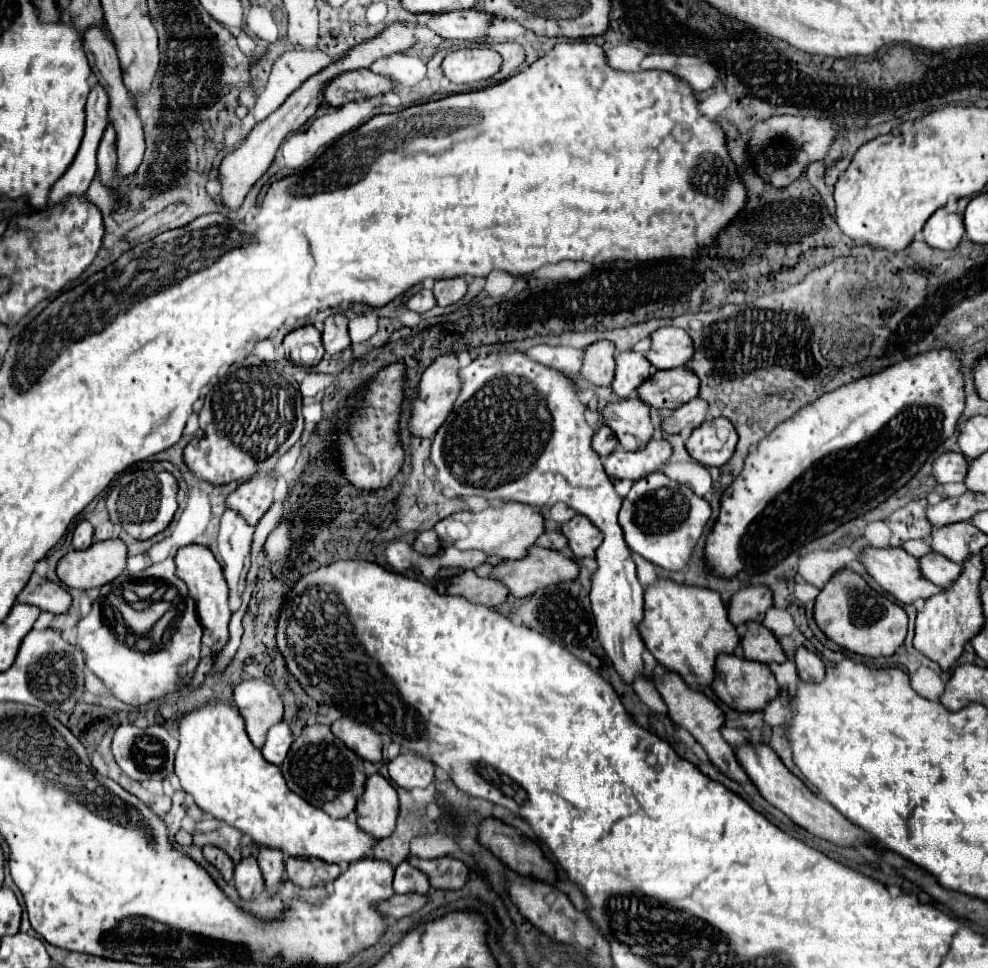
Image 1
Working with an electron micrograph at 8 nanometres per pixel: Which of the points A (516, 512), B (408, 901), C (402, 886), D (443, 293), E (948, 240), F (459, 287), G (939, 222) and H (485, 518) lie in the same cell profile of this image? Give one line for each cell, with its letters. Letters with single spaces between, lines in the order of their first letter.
A H
B
C
D F
E G

